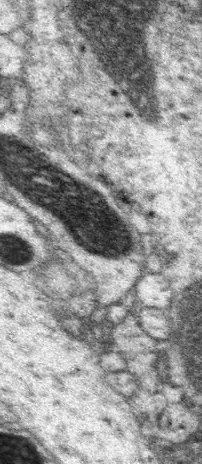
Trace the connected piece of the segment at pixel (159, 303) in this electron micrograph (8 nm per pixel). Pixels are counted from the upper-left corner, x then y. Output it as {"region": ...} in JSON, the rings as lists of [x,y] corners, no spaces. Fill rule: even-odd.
{"region":[[[144,272],[134,286],[137,307],[164,311],[169,307],[173,291],[161,273]]]}

